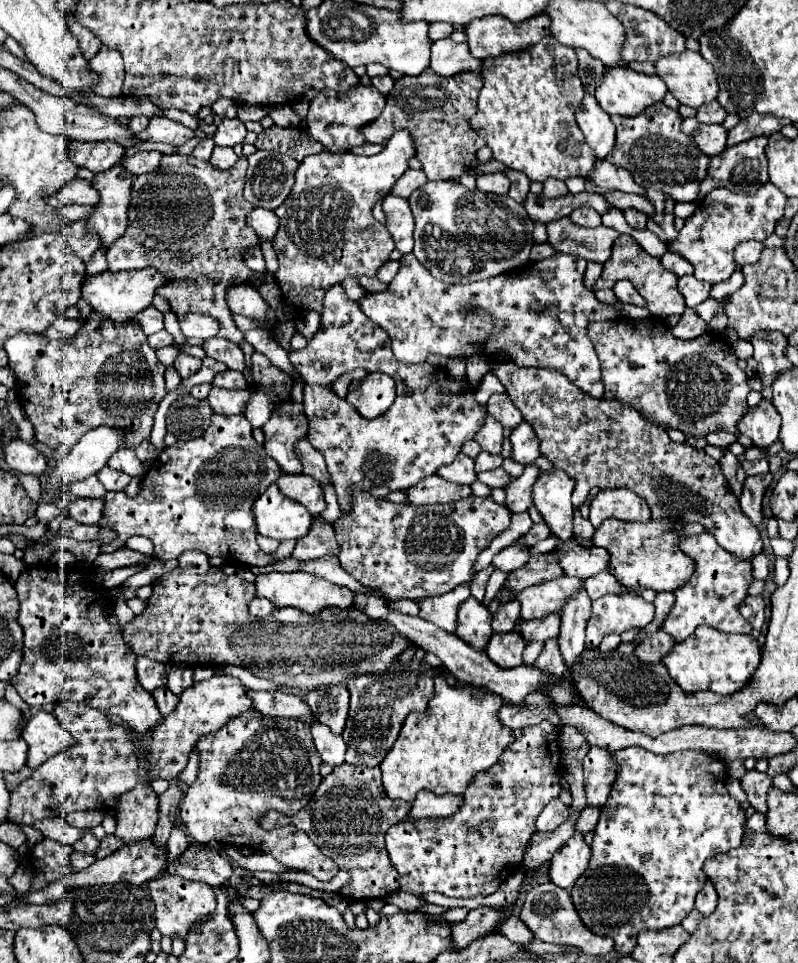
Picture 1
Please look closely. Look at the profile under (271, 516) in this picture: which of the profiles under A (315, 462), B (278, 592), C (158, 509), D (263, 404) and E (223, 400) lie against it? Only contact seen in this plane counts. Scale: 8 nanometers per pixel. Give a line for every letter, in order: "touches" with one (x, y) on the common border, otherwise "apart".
A: apart
B: apart
C: touches (253, 504)
D: apart
E: apart

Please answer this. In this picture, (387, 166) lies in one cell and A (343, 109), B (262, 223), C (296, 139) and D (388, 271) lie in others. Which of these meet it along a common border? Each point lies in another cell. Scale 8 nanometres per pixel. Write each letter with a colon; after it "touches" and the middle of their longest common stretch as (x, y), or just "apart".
A: touches (337, 152)
B: touches (278, 226)
C: touches (311, 154)
D: touches (380, 267)

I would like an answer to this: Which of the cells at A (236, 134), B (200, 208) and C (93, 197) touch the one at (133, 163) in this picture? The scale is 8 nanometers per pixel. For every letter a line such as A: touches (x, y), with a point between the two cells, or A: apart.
A: apart
B: touches (154, 171)
C: apart

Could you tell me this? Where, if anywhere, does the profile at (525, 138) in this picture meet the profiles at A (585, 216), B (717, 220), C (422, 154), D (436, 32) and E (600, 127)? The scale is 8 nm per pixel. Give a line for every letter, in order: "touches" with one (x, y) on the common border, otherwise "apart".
A: apart
B: apart
C: touches (476, 109)
D: apart
E: touches (581, 130)

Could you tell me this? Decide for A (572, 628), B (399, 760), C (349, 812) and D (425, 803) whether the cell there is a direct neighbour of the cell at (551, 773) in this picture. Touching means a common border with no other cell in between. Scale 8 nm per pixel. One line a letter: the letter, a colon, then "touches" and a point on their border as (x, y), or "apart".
A: apart
B: touches (491, 766)
C: touches (388, 853)
D: touches (440, 817)

